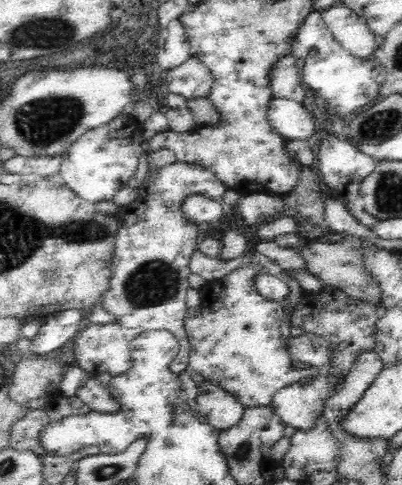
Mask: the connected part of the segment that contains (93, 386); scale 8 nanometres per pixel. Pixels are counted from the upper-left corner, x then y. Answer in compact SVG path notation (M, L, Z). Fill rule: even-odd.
M95 375L88 377L86 384L82 384L76 392L76 396L83 404L89 407L89 411L113 414L121 410L121 405L115 400L108 388L101 386Z

